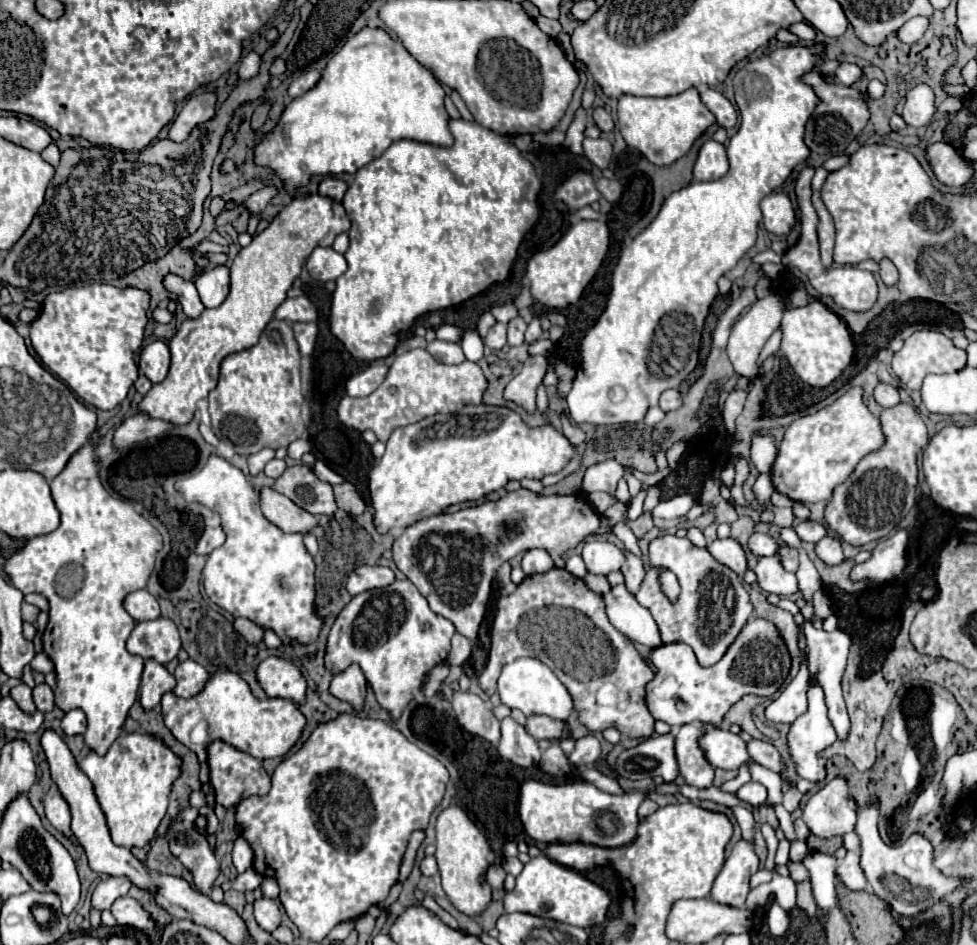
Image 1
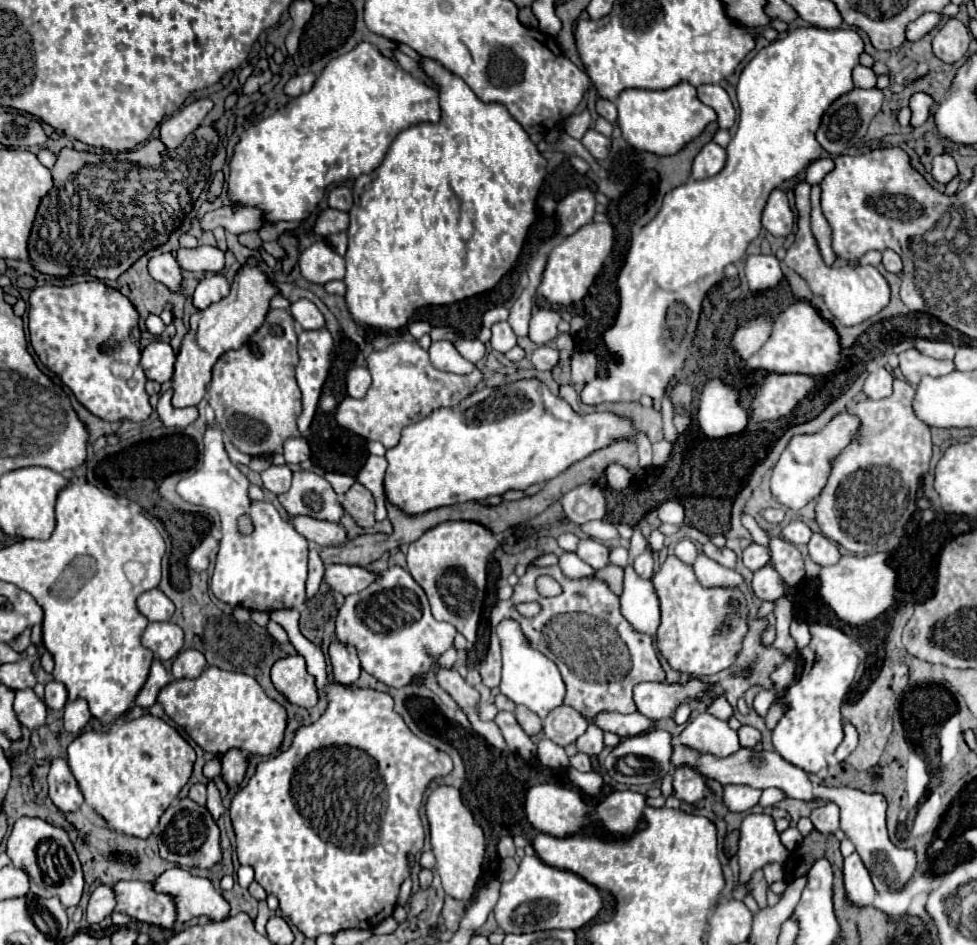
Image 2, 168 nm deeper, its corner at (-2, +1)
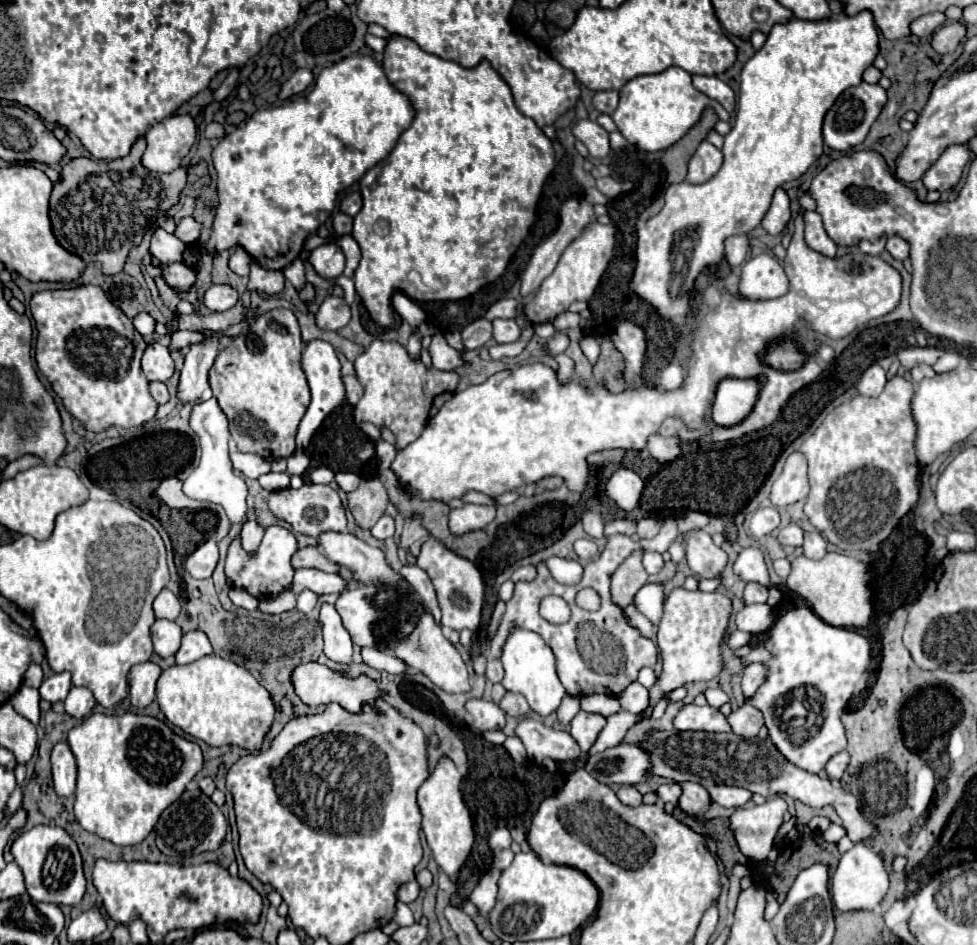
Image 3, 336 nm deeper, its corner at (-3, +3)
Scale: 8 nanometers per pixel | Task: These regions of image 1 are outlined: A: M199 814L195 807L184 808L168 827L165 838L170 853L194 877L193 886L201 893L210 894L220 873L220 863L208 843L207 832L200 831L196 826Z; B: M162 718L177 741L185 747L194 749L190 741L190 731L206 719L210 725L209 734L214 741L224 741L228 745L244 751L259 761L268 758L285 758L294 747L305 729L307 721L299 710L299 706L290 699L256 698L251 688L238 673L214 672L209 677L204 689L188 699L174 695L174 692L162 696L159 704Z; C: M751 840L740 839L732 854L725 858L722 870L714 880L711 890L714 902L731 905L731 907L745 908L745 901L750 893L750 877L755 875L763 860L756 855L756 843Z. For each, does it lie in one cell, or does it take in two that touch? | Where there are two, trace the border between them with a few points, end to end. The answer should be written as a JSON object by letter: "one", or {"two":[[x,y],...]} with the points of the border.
{"A":"one","B":"one","C":"one"}

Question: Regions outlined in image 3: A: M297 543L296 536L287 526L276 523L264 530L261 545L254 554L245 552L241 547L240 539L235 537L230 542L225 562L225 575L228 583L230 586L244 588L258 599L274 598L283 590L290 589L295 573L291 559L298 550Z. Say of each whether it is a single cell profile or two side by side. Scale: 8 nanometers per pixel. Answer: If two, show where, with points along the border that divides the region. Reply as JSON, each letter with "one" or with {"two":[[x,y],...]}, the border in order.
{"A":"one"}

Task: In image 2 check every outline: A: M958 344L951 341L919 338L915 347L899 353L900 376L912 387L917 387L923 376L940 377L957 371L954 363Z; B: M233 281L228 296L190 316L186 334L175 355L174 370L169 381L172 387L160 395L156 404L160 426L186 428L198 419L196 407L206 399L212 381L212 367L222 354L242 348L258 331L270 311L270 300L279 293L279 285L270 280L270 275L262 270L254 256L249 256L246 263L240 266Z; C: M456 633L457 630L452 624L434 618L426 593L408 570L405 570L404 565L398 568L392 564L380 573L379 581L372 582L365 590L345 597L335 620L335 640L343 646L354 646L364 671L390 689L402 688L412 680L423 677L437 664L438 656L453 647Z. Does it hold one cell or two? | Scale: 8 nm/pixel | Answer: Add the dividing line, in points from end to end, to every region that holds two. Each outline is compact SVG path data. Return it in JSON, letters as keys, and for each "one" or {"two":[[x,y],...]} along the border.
{"A":{"two":[[915,346],[925,355],[939,359],[952,359]]},"B":{"two":[[171,388],[170,403],[174,407],[195,407]]},"C":"one"}

